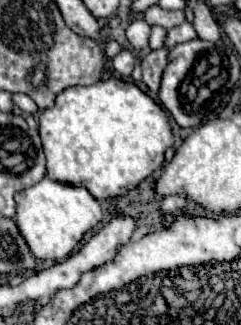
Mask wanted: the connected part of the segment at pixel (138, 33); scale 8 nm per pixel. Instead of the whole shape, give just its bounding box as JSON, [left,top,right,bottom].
[126,18,150,50]

